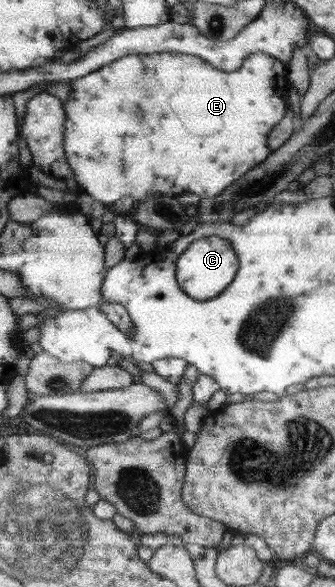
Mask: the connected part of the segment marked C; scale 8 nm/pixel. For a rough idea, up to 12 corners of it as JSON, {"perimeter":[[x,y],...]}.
{"perimeter":[[204,236],[178,257],[175,275],[188,297],[205,301],[234,280],[229,240]]}

